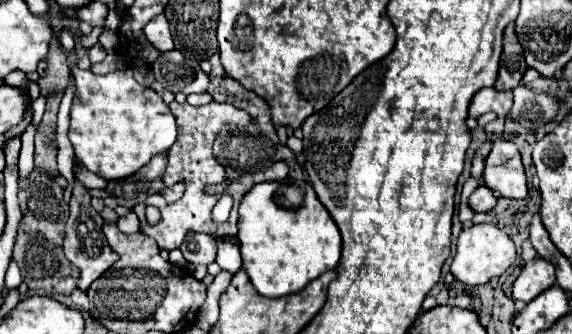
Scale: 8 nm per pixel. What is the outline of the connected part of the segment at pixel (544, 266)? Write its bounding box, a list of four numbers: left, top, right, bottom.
[513,257,555,303]

